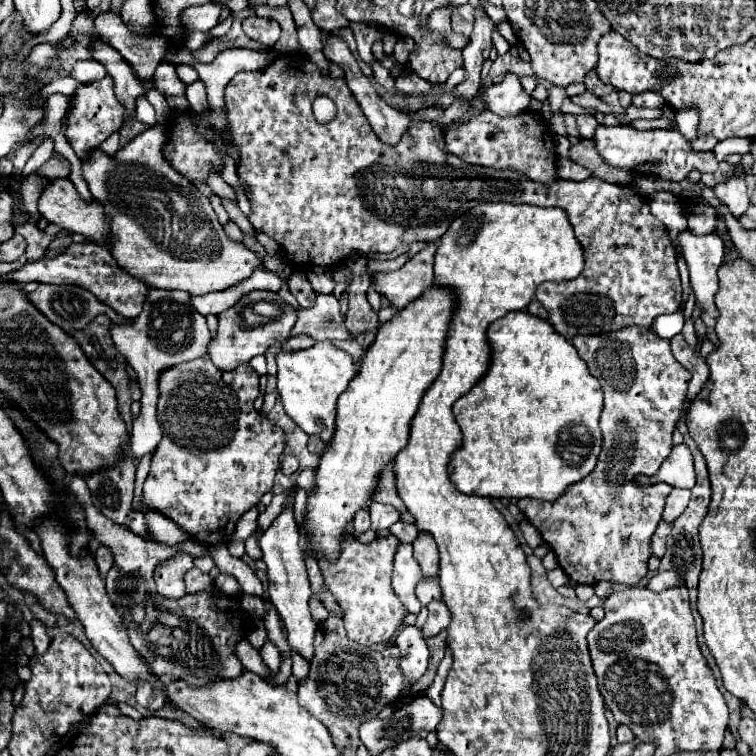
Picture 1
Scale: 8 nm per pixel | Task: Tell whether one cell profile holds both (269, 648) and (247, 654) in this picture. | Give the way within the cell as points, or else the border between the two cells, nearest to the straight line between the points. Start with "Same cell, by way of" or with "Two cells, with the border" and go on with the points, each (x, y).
Two cells, with the border (260, 651), (260, 655), (262, 656), (262, 659), (266, 667), (270, 670), (271, 676)

